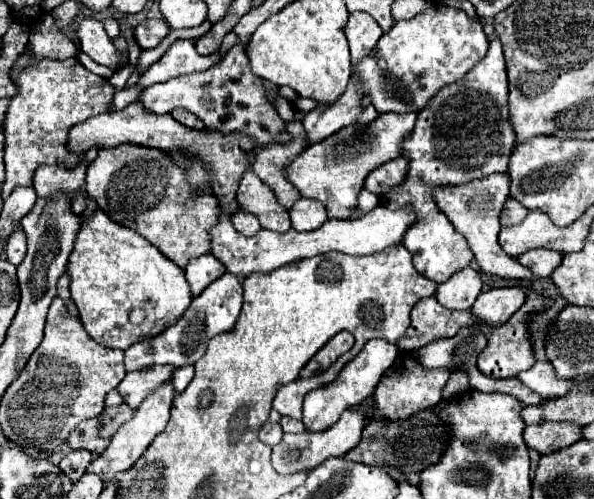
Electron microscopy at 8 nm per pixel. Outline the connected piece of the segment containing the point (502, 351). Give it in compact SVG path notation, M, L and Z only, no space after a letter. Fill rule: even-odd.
M529 295L525 305L503 325L491 329L491 335L487 337L489 343L487 347L481 351L481 357L477 361L477 369L487 375L487 377L493 377L493 379L509 379L509 377L515 377L517 373L529 369L535 359L533 359L533 353L531 353L531 345L529 345L529 337L527 337L527 313L531 311L541 311L545 307L545 301L543 297L539 295Z

